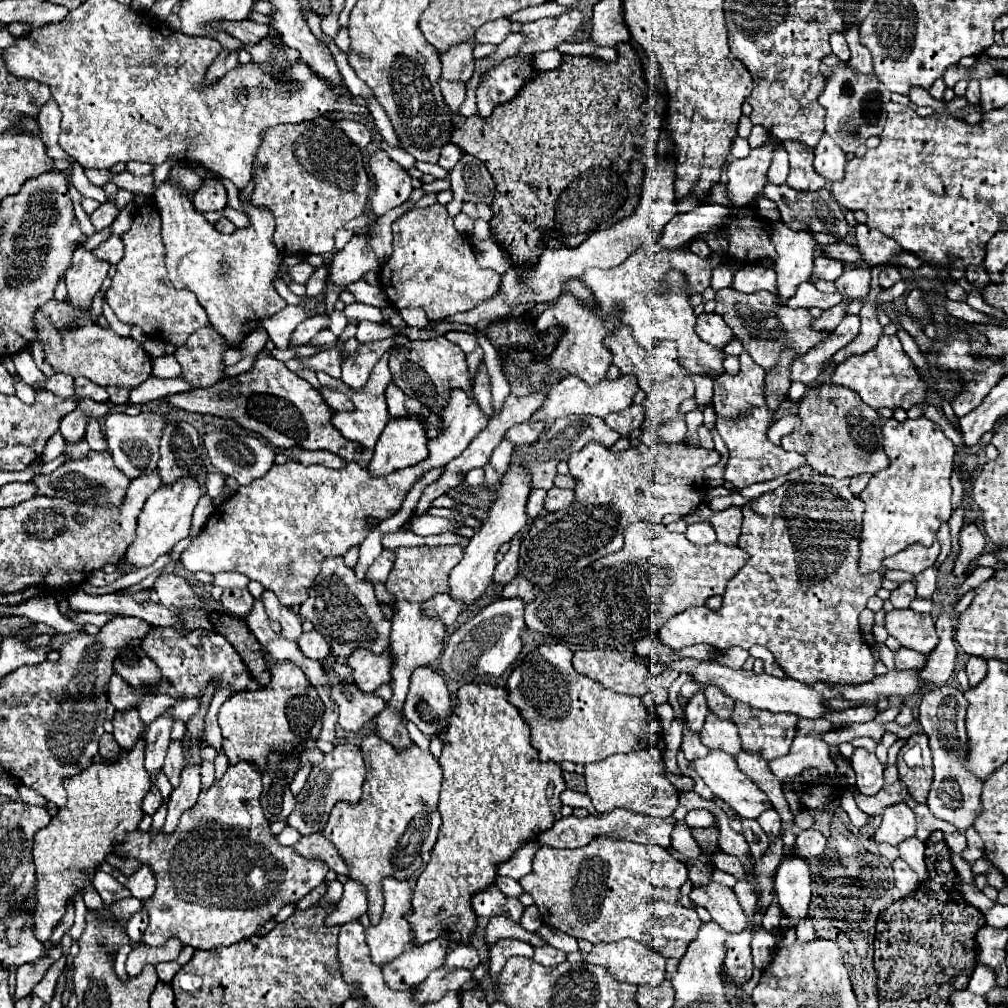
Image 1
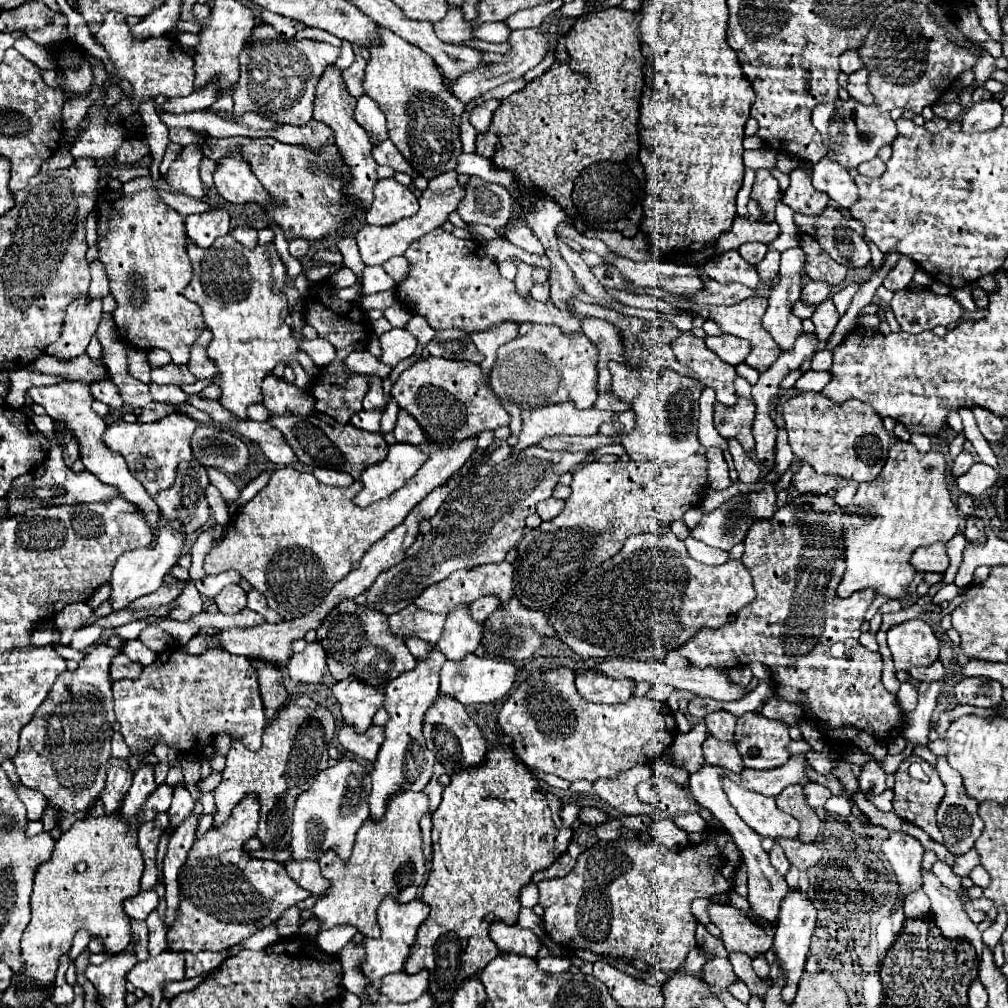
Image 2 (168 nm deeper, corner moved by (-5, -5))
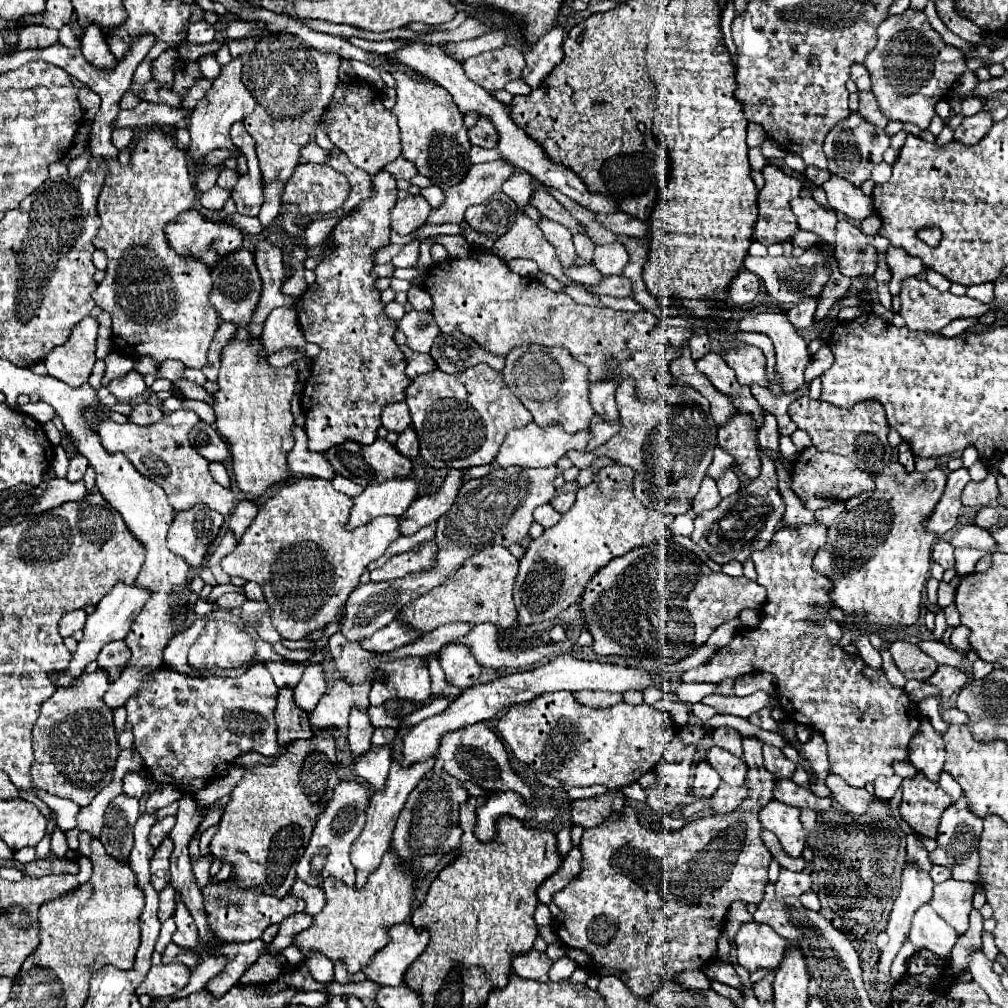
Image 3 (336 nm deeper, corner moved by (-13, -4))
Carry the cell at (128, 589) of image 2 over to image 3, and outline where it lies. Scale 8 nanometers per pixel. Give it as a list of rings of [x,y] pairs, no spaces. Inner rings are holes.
[[[119,581],[119,585],[115,585],[113,591],[101,599],[101,603],[97,605],[95,613],[87,617],[87,623],[85,623],[85,629],[83,629],[83,633],[85,633],[85,635],[83,635],[83,641],[79,643],[77,651],[73,653],[73,659],[71,659],[69,667],[67,667],[59,677],[55,677],[57,685],[71,685],[71,681],[73,681],[75,677],[79,677],[91,661],[97,659],[97,655],[99,655],[99,651],[103,649],[103,645],[107,645],[109,641],[125,639],[125,635],[127,635],[129,629],[131,629],[131,621],[135,621],[135,617],[141,613],[141,609],[143,609],[147,597],[151,597],[151,593],[147,593],[147,589],[137,587],[137,585],[133,585],[133,583],[127,585],[127,583],[121,583],[121,581]]]

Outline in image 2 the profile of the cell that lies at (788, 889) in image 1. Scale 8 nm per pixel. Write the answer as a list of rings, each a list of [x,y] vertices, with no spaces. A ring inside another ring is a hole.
[[[791,890],[787,894],[787,898],[783,900],[779,922],[777,922],[777,932],[775,932],[775,942],[773,942],[775,958],[781,966],[783,976],[785,976],[785,986],[781,990],[781,996],[783,996],[785,1004],[791,1004],[795,1000],[795,992],[797,992],[799,980],[803,976],[811,936],[813,936],[813,930],[815,930],[815,918],[817,918],[817,912],[815,912],[811,900],[807,900],[807,894],[801,892],[801,890]]]

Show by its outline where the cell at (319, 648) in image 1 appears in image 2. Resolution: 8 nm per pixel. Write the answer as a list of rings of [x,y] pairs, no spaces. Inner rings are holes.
[[[319,642],[307,644],[305,652],[293,654],[287,670],[289,670],[289,678],[295,684],[317,684],[317,682],[321,682],[321,676],[327,672],[325,650],[319,646]]]

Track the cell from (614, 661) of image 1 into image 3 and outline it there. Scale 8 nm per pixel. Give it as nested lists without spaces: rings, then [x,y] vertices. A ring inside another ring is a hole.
[[[579,691],[575,693],[577,701],[583,705],[591,705],[595,709],[605,709],[611,705],[617,705],[619,701],[623,701],[623,695],[619,693],[605,693],[605,691]]]

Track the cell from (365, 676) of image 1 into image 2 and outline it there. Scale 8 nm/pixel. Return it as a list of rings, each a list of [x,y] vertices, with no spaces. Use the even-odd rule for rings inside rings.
[[[341,680],[331,688],[341,706],[345,726],[353,726],[357,734],[363,734],[371,726],[375,712],[383,706],[383,690],[375,690],[363,682]]]

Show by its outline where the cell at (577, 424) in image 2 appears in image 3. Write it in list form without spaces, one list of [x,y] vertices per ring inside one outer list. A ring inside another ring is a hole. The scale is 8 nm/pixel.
[[[531,421],[529,425],[525,425],[523,429],[513,429],[511,433],[507,433],[495,463],[499,467],[509,467],[509,465],[519,465],[519,467],[547,467],[557,463],[565,451],[569,449],[579,449],[583,451],[587,447],[587,443],[591,441],[591,429],[583,429],[579,433],[567,433],[565,429],[559,429],[559,425],[535,425],[535,421]]]

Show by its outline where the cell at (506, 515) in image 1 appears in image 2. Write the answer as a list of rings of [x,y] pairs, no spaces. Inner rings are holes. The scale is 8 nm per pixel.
[[[463,606],[455,610],[455,614],[447,614],[443,636],[439,638],[435,648],[443,652],[447,660],[461,662],[467,654],[475,652],[475,648],[479,646],[481,630],[483,626],[471,622],[471,618],[467,618],[467,606]]]

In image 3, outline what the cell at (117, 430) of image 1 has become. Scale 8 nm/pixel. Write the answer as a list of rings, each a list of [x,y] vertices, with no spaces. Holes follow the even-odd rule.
[[[173,411],[165,415],[159,423],[141,427],[135,423],[113,423],[113,421],[101,421],[97,425],[97,431],[101,433],[103,447],[113,453],[121,451],[127,453],[127,459],[135,465],[135,469],[145,475],[147,479],[155,481],[169,497],[169,503],[173,509],[189,509],[195,503],[205,503],[211,509],[219,511],[221,515],[231,515],[235,501],[233,493],[227,487],[221,487],[213,475],[209,473],[209,461],[203,459],[189,443],[189,431],[199,423],[199,417],[193,411]]]

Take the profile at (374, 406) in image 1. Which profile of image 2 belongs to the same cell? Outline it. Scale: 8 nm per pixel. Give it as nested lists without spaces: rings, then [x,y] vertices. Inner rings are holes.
[[[391,328],[389,332],[379,336],[383,356],[379,358],[383,364],[399,364],[403,358],[409,358],[417,348],[417,338],[409,334],[405,328]]]

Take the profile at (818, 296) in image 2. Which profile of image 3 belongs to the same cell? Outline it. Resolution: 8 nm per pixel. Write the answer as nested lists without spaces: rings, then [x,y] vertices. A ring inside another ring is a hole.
[[[807,297],[799,305],[791,307],[787,315],[789,315],[789,321],[797,329],[805,329],[805,327],[811,327],[815,323],[815,309],[817,309],[817,297]]]

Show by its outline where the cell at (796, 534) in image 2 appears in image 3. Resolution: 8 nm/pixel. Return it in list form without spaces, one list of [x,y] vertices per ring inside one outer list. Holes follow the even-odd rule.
[[[811,523],[801,527],[781,527],[771,545],[751,555],[757,571],[757,583],[767,589],[767,603],[761,609],[761,621],[755,629],[737,633],[729,645],[717,649],[713,657],[695,669],[681,675],[685,683],[721,683],[727,677],[741,677],[747,673],[769,671],[777,677],[777,699],[789,721],[803,723],[819,731],[827,741],[829,771],[841,775],[853,787],[865,787],[879,775],[893,775],[893,761],[907,759],[907,743],[919,727],[919,713],[901,687],[889,683],[883,669],[869,667],[859,655],[849,655],[839,645],[845,627],[831,619],[831,579],[813,569],[817,551],[827,541],[827,525]]]

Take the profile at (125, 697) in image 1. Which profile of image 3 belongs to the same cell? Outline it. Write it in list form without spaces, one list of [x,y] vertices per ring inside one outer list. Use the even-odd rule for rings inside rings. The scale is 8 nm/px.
[[[251,663],[241,675],[225,677],[225,675],[185,675],[173,669],[157,669],[149,673],[147,679],[141,681],[135,697],[127,699],[127,721],[133,725],[135,735],[135,751],[141,755],[147,777],[157,783],[169,783],[175,787],[183,787],[185,781],[195,777],[215,779],[223,769],[233,765],[233,759],[243,751],[257,751],[265,757],[273,757],[279,751],[277,735],[275,735],[275,699],[277,685],[273,677],[261,663]]]

